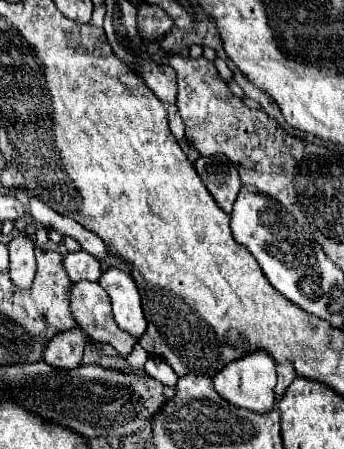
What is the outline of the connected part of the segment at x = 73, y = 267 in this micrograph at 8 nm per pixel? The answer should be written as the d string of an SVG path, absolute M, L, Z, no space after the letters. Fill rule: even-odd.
M85 250L67 254L63 258L63 266L65 272L69 276L71 282L79 282L79 280L89 280L89 282L97 282L101 276L101 264L95 256L91 256Z

